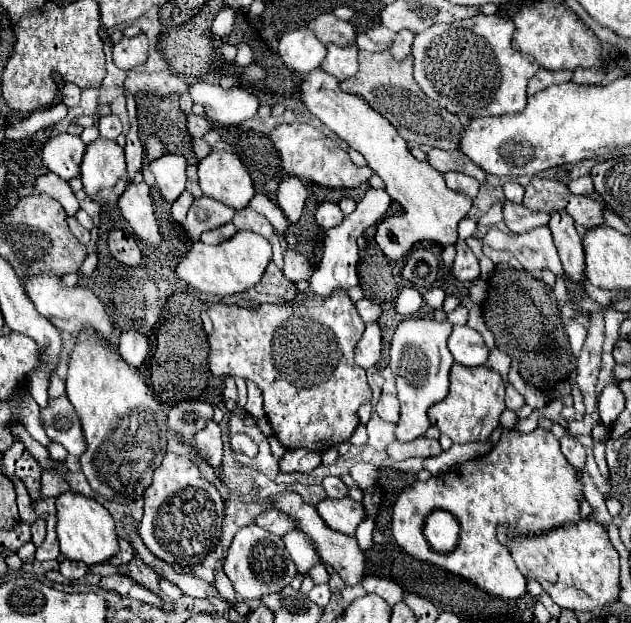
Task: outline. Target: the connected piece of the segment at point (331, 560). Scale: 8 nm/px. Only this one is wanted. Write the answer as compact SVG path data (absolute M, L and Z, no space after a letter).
M282 493L282 495L276 495L272 503L274 503L276 509L288 513L298 523L298 529L304 531L314 541L322 563L324 565L330 565L342 577L342 581L346 585L358 585L358 583L362 583L362 579L366 577L366 557L360 551L358 541L354 537L344 535L344 533L338 533L338 531L332 531L330 527L326 527L324 521L318 517L316 509L310 507L310 505L306 505L298 493Z

